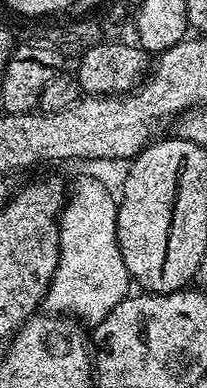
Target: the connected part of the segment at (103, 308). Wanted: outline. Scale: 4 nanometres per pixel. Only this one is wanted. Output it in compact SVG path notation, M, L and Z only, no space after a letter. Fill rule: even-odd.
M80 178L58 214L60 255L52 283L48 285L46 302L85 318L89 324L100 322L130 294L128 269L116 239L117 205L117 199L108 195L98 179Z

